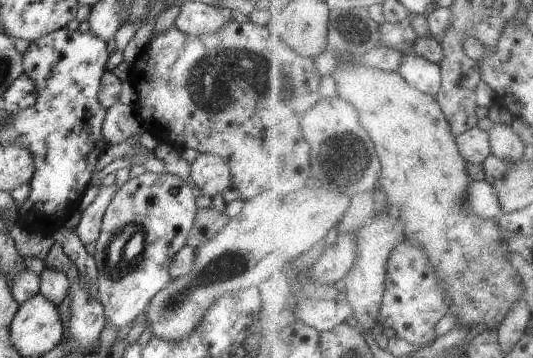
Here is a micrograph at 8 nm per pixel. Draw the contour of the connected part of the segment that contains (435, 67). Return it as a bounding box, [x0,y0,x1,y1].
[400,51,444,96]

